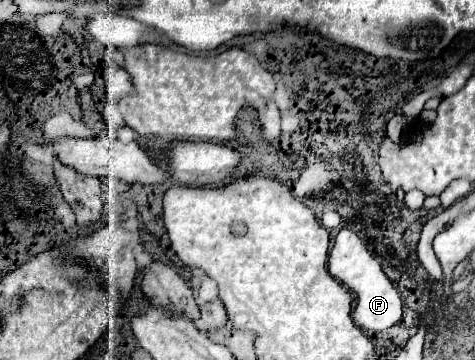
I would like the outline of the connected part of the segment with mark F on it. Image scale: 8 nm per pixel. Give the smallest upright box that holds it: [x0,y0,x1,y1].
[329,228,401,334]

